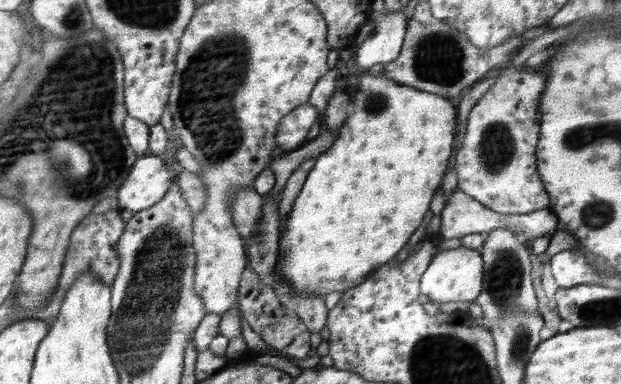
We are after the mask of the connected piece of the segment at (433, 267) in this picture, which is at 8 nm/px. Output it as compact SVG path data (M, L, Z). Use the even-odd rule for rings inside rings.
M459 246L445 249L433 259L422 275L422 292L434 303L448 301L475 301L485 289L482 253L476 249Z

